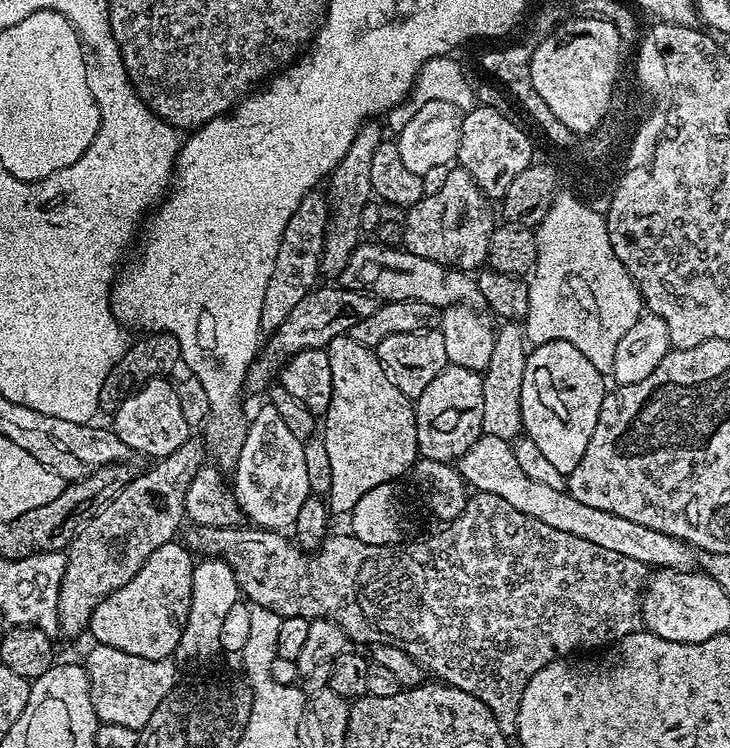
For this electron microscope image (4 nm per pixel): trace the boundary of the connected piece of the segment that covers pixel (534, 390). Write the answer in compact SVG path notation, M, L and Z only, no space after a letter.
M565 340L537 344L528 352L526 374L522 374L520 399L524 423L522 432L527 439L534 442L534 446L538 446L538 450L542 450L546 462L550 462L550 466L554 466L554 470L558 470L558 474L566 478L572 473L574 466L578 466L582 454L586 454L590 434L594 434L594 426L598 422L598 410L602 410L606 391L604 380L606 380L605 373L599 372L594 362L590 362L590 358L586 358L586 354L578 350L578 346L570 346L570 342Z

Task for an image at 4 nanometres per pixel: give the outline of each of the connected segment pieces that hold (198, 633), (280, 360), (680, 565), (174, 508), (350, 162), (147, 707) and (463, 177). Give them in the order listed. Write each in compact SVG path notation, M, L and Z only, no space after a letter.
M201 559L199 562L193 563L192 573L194 582L190 594L190 614L186 614L186 626L182 630L182 638L174 653L177 661L208 660L215 652L219 653L221 651L222 622L225 620L230 606L237 604L242 596L238 582L225 560Z
M339 286L313 288L306 294L306 298L302 298L302 302L298 302L298 306L294 306L294 310L290 310L286 322L282 322L282 326L278 326L276 331L267 337L256 361L246 374L245 389L249 393L263 393L273 387L274 381L280 375L280 369L291 356L311 348L327 349L334 338L351 333L352 328L358 326L358 322L370 318L370 314L374 314L374 310L378 310L380 306L381 301L368 292L355 292Z
M487 434L479 436L474 446L460 456L458 471L469 489L498 494L498 498L510 502L514 510L522 510L522 514L530 514L530 518L538 518L538 522L546 522L546 526L554 526L554 530L566 530L566 534L574 534L574 538L586 538L586 542L594 542L594 546L614 550L614 554L623 554L625 558L634 558L634 562L642 562L649 569L672 568L676 572L691 572L697 567L697 555L683 540L638 526L638 522L630 522L630 518L618 518L618 514L594 510L594 506L578 502L578 498L566 490L553 490L543 482L531 481L523 473L522 466L518 466L515 447L502 438Z
M190 438L182 442L174 454L159 457L153 464L156 465L149 472L147 469L136 476L118 498L111 500L94 518L90 518L90 522L80 527L78 535L69 542L58 598L58 622L63 635L85 635L88 620L98 602L126 586L158 546L166 546L177 539L180 523L186 520L184 498L190 478L194 478L196 471L206 464L203 439Z
M365 122L361 124L354 142L350 142L350 150L346 150L346 155L342 162L333 170L330 183L326 188L326 199L330 209L330 219L328 221L328 232L324 235L324 256L320 259L320 271L326 277L339 277L340 271L346 266L350 254L361 243L362 233L362 210L373 199L372 187L370 186L370 162L372 161L374 150L382 143L380 128L376 122Z
M93 643L91 647L86 667L90 678L90 702L97 721L137 730L144 728L146 722L150 722L150 714L158 710L158 702L176 687L177 665L171 659L138 658L138 654L126 654L126 650L114 650L114 646L105 644Z
M449 167L444 185L407 209L403 247L418 254L418 258L430 258L448 268L475 273L485 267L490 250L490 234L494 227L491 207L488 197L478 190L478 184L464 168Z

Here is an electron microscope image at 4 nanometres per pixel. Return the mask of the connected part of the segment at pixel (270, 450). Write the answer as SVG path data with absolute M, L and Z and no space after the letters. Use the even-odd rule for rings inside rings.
M271 402L256 412L256 417L248 420L246 443L234 469L236 485L236 505L241 513L248 516L253 525L269 530L288 530L298 518L298 509L312 492L310 477L306 475L304 441L294 438L294 433L282 422L278 410ZM288 528L288 529L284 529Z

